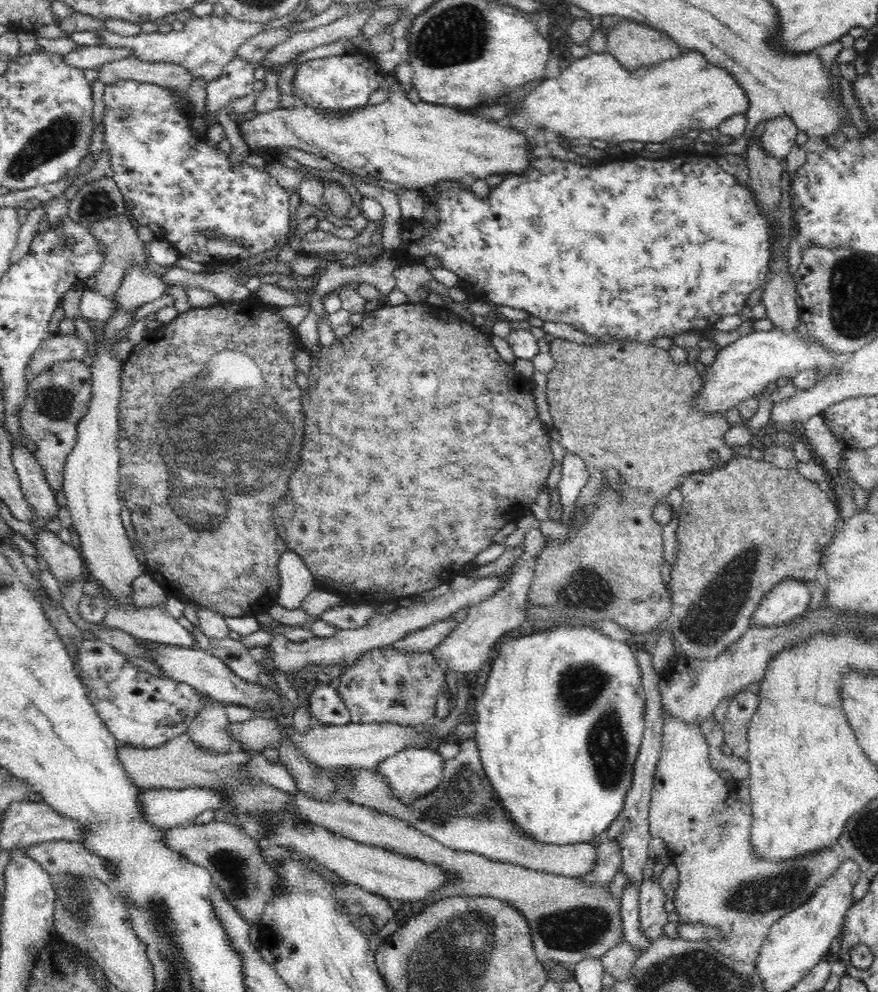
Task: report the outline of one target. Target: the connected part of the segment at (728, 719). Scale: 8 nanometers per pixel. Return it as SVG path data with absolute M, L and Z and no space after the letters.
M746 691L738 692L730 702L722 726L724 742L730 746L731 756L746 760L749 748L748 726L756 714L758 702L758 694Z

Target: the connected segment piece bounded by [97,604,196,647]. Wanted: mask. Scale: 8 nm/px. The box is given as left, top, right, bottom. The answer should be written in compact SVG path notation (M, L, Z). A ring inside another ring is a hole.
M112 606L103 622L97 627L117 628L130 633L137 639L151 640L160 644L171 644L180 647L195 647L196 641L192 632L182 627L176 618L158 607L138 609Z

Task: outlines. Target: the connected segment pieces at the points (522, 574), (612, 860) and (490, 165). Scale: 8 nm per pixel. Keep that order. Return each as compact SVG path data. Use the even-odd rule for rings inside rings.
M539 527L529 530L525 536L525 548L523 554L515 561L515 564L506 574L509 580L504 587L492 595L489 599L483 600L480 604L470 607L464 622L458 624L432 653L438 665L446 675L447 671L454 671L455 674L468 674L476 672L486 660L489 660L490 652L498 638L504 638L506 634L516 632L524 622L526 622L528 602L528 590L532 586L534 578L534 566L538 558L542 556L546 548L545 538Z
M604 836L597 846L596 866L592 872L584 874L584 876L576 876L576 879L594 885L606 885L620 870L623 861L620 845L616 841L608 841Z
M388 74L392 81L388 100L377 106L364 106L353 112L345 114L318 111L312 107L295 107L293 110L278 108L273 112L259 113L254 118L241 122L240 135L252 153L268 149L296 148L312 152L320 157L328 158L330 162L351 171L352 173L394 182L407 189L419 190L427 184L437 184L440 180L461 181L463 178L473 177L475 180L484 180L491 174L522 174L530 160L532 160L533 146L529 144L526 136L511 128L511 126L498 126L488 118L476 118L466 111L456 110L448 106L411 102L407 98L395 74Z

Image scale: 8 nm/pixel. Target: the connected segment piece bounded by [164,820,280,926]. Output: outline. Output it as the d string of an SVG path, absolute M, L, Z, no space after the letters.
M212 820L208 824L189 823L170 828L164 832L164 841L170 849L208 869L219 894L236 907L248 924L252 926L253 922L261 920L266 904L274 898L274 888L280 873L276 871L277 862L268 863L264 860L262 848L256 839L246 835L238 826Z

